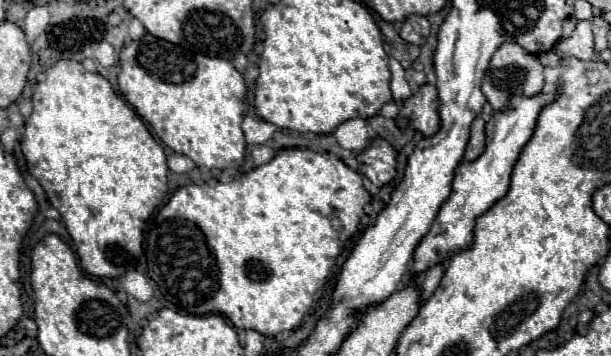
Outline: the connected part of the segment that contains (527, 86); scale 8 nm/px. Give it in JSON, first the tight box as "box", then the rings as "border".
{"box":[482,42,544,112],"border":[[[510,42],[500,46],[500,50],[492,56],[488,72],[484,76],[482,92],[486,94],[494,112],[500,112],[500,110],[506,110],[506,104],[512,96],[528,96],[528,98],[536,96],[542,92],[542,86],[544,86],[544,66],[540,64],[538,56],[528,54],[522,46],[516,46],[516,42]]]}

